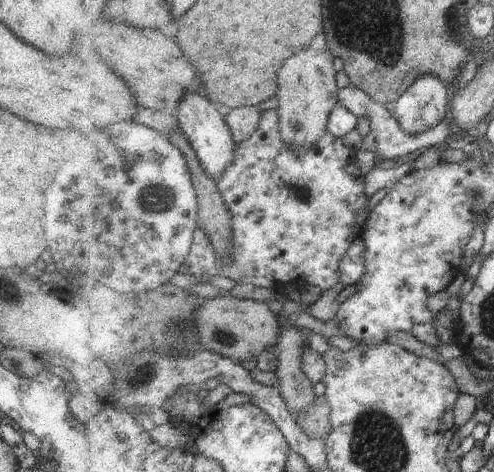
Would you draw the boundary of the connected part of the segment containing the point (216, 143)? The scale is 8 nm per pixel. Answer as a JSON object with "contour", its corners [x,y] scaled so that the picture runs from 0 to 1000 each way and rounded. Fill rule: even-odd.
{"contour":[[[383,193],[356,244],[413,360],[441,386],[460,364],[460,356],[476,343],[476,320],[482,301],[472,290],[472,280],[455,250],[449,250],[449,242],[433,229],[431,218],[419,201]]]}

